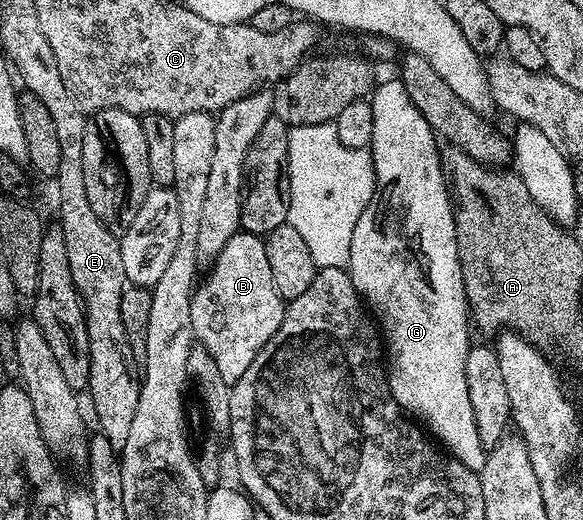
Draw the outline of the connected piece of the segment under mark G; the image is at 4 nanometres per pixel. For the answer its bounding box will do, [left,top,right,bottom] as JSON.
[348,77,488,473]

